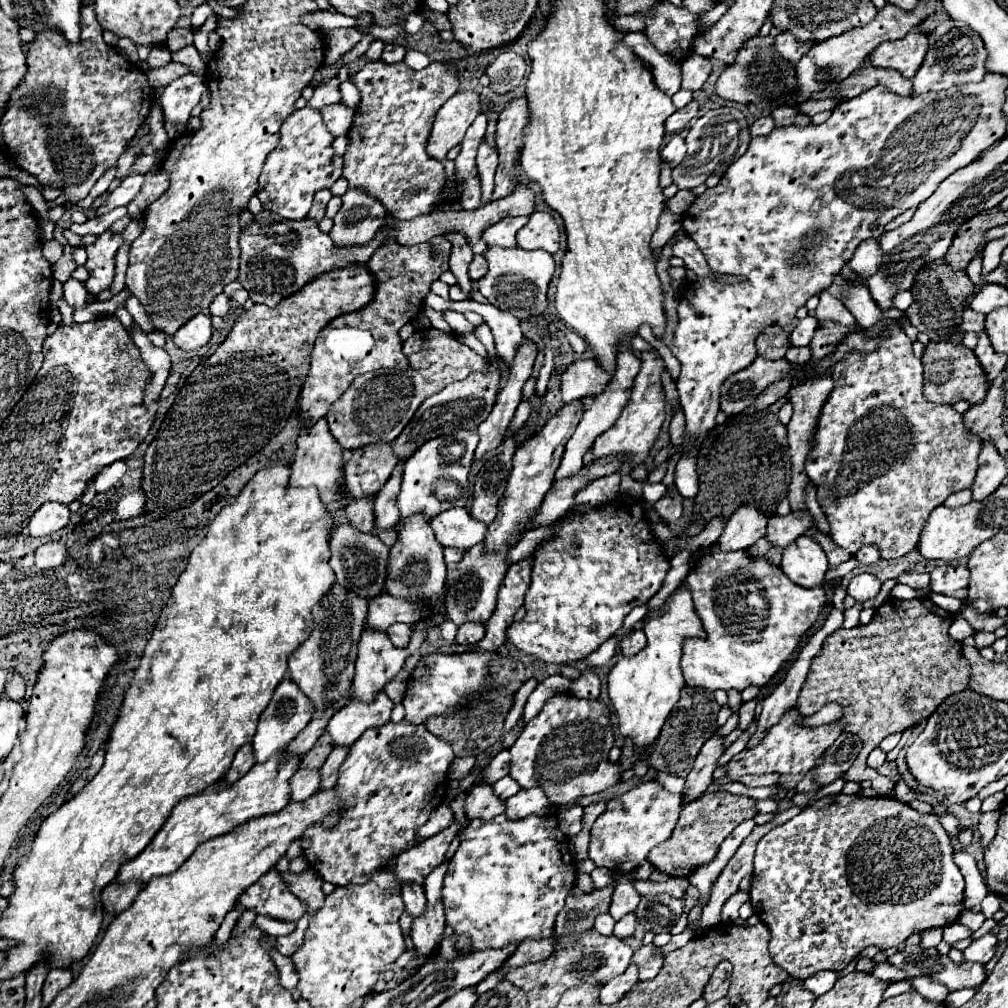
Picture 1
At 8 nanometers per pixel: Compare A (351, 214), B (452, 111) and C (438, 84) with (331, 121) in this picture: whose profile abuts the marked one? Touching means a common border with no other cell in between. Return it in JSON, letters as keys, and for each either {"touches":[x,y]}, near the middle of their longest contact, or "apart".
{"A":"apart","B":"apart","C":{"touches":[352,122]}}

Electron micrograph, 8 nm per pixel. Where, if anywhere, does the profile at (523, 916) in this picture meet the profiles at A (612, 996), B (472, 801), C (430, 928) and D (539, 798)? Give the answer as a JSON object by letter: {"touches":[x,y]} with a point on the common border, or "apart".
{"A":"apart","B":{"touches":[487,818]},"C":{"touches":[441,893]},"D":{"touches":[526,816]}}

